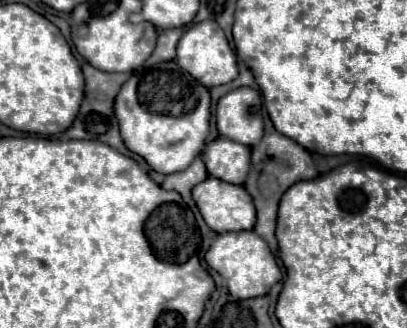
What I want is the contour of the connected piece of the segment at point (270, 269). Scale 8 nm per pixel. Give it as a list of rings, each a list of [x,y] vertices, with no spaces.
[[[255,231],[221,233],[209,247],[205,263],[227,281],[227,289],[233,297],[261,297],[267,295],[275,283],[281,281],[281,271],[275,263],[275,257],[271,255],[267,243],[257,237]]]

